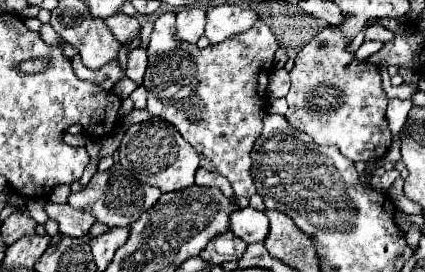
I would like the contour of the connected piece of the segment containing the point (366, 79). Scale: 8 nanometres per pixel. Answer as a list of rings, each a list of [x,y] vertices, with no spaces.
[[[328,26],[296,54],[294,68],[290,70],[292,88],[286,96],[288,112],[284,118],[292,128],[310,134],[316,144],[338,146],[342,156],[352,162],[372,162],[384,158],[392,144],[386,120],[388,96],[382,90],[378,68],[368,58],[358,60],[348,46],[350,40],[338,26]]]

